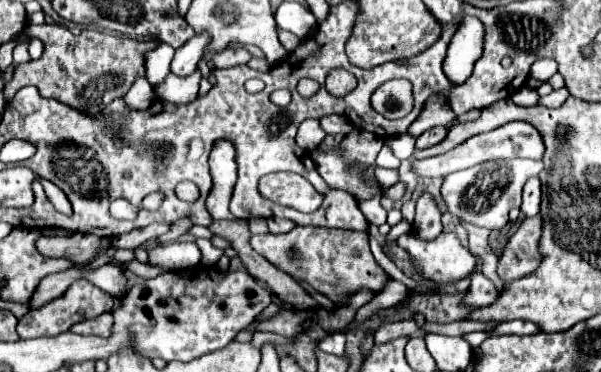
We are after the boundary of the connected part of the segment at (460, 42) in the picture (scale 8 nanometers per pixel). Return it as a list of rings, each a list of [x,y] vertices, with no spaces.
[[[466,16],[450,40],[444,72],[454,84],[462,84],[472,74],[474,62],[482,56],[484,26],[478,18]]]

